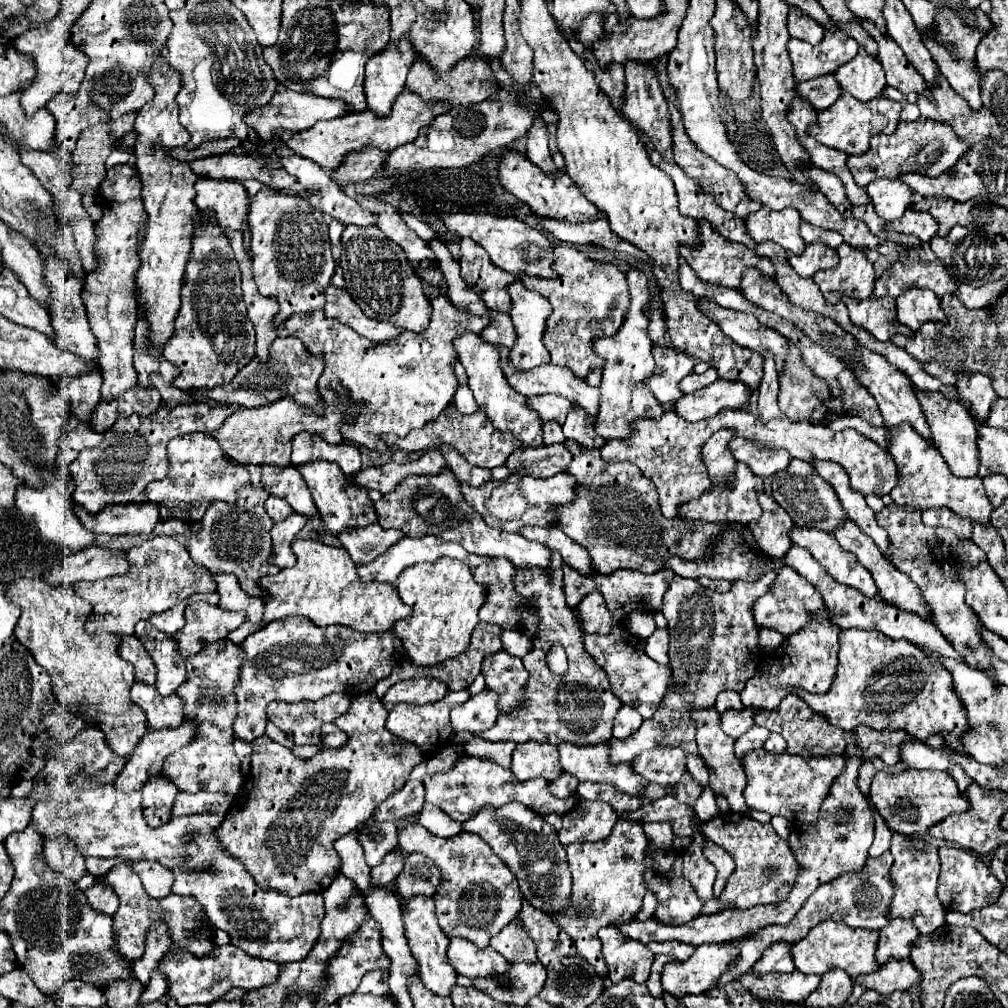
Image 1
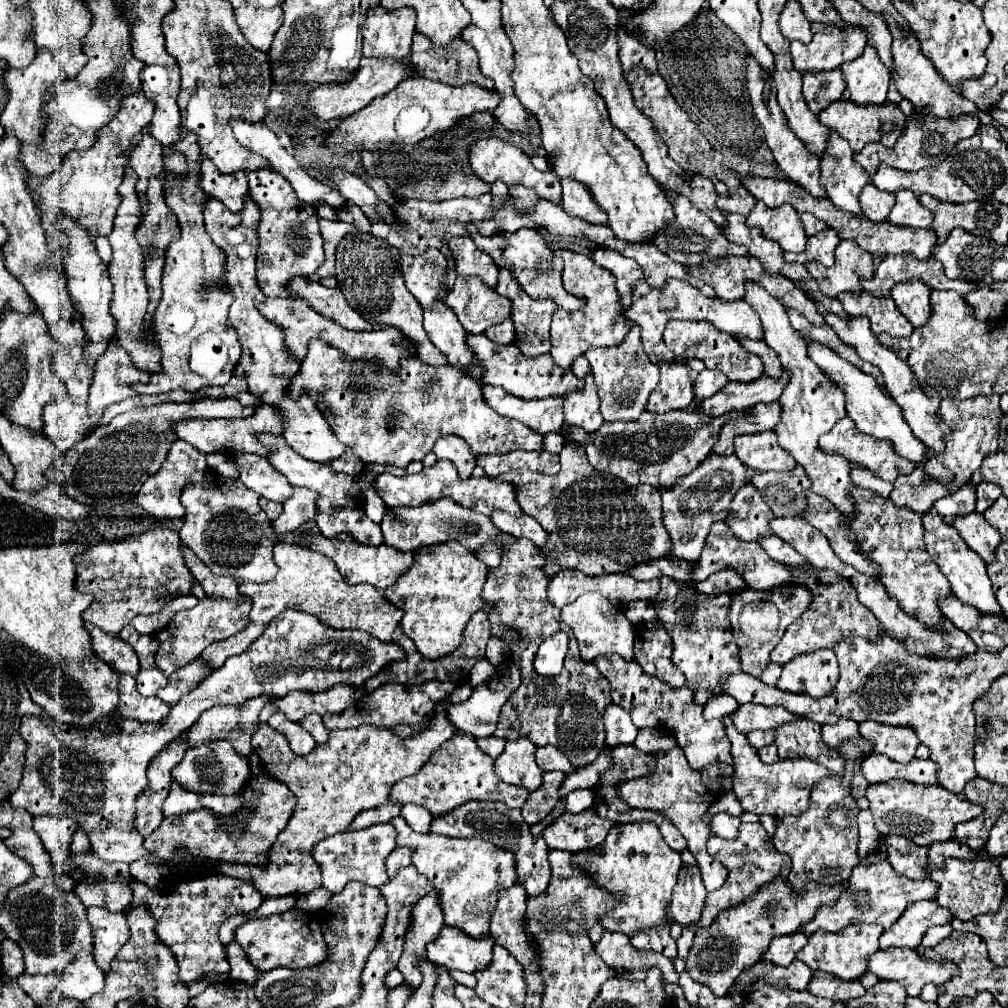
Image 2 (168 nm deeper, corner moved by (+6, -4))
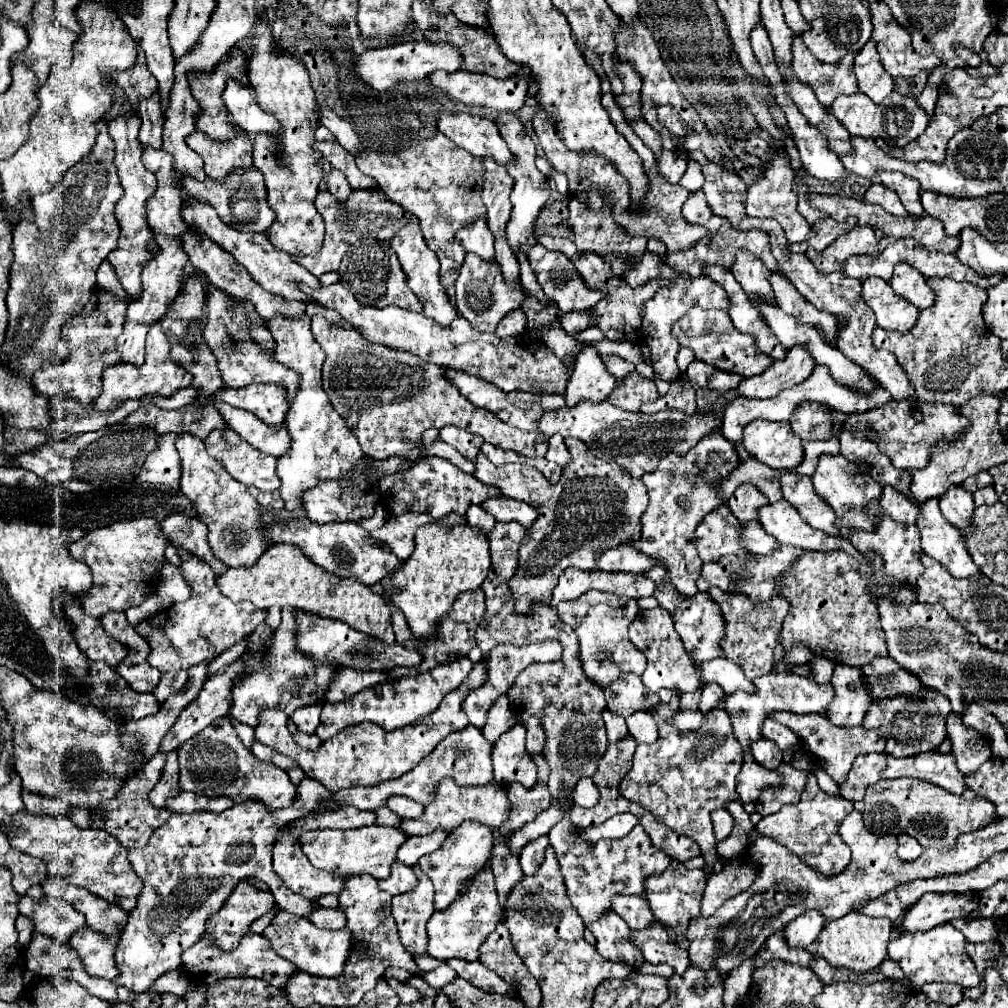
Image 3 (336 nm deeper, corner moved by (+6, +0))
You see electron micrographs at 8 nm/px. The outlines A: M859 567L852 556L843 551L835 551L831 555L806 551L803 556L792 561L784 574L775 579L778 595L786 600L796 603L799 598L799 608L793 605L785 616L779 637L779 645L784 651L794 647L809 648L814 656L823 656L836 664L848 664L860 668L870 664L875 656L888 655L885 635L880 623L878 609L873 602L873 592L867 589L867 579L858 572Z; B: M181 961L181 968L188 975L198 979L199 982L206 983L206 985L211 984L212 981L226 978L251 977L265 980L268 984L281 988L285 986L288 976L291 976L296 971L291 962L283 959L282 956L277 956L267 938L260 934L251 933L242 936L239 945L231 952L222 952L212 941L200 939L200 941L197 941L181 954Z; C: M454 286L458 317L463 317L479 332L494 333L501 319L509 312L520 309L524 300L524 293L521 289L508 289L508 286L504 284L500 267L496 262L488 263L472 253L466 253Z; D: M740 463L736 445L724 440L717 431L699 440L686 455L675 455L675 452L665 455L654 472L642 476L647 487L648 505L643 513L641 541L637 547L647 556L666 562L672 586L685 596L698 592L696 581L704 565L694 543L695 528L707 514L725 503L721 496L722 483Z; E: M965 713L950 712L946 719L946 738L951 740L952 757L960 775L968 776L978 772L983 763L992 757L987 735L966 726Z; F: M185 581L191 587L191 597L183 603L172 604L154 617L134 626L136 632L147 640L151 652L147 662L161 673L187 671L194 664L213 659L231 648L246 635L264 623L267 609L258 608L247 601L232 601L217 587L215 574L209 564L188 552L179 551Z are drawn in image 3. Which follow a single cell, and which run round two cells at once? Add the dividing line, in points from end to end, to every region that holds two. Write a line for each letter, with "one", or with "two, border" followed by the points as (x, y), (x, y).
A: one
B: one
C: one
D: one
E: one
F: one

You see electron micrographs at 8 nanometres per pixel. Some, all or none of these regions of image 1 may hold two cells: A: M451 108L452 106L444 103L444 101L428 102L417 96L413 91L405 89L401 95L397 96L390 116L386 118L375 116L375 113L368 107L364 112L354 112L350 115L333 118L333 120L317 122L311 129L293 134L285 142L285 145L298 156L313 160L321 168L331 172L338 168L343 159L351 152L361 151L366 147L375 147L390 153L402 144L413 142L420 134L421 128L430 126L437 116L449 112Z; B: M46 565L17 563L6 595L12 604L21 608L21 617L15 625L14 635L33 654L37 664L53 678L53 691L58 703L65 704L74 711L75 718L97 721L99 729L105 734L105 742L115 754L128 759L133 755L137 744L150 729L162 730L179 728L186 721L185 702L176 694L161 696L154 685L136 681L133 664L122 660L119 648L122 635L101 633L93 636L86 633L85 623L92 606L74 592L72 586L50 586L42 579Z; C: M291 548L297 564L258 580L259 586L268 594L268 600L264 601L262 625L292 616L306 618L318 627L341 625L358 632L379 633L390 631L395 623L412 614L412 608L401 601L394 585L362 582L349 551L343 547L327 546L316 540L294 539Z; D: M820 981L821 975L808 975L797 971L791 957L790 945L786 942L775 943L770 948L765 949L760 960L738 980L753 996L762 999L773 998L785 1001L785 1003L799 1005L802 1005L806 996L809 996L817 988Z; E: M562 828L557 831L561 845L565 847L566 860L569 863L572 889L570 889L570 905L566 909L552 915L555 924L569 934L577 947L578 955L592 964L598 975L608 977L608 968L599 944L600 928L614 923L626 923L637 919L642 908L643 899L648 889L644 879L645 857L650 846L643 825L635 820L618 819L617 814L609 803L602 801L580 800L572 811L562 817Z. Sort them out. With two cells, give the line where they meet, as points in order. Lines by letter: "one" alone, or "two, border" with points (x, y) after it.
A: one
B: two, border (136, 681), (130, 687), (130, 699), (145, 714), (145, 719), (150, 728)
C: one
D: two, border (752, 968), (756, 974), (769, 973), (771, 971), (789, 972), (796, 969)
E: two, border (618, 819), (612, 826), (610, 833), (603, 839), (591, 842), (569, 843), (565, 847)

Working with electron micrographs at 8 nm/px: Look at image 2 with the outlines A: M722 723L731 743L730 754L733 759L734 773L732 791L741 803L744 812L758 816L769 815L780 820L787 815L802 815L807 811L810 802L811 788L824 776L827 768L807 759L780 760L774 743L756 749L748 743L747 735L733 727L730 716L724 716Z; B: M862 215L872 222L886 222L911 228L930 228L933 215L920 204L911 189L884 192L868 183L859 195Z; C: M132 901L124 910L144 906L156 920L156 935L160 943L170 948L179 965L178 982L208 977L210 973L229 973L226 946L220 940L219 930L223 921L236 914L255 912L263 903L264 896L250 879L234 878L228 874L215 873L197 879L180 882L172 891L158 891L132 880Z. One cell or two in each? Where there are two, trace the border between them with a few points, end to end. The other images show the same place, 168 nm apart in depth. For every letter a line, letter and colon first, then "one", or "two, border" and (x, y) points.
A: two, border (758, 749), (758, 757), (764, 763), (772, 763), (779, 760)
B: two, border (895, 193), (895, 203), (888, 213), (887, 220)
C: one

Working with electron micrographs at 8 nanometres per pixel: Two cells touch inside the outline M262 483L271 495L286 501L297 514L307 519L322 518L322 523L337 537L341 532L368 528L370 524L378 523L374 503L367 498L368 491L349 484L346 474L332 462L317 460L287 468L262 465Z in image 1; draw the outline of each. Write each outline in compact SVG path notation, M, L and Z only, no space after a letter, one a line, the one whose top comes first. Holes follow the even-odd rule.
M317 460L308 464L300 464L298 471L305 479L322 523L326 524L331 534L339 537L341 532L368 528L370 524L378 523L374 503L367 498L368 491L358 489L357 485L349 484L346 474L337 467L337 464Z
M262 465L262 483L271 495L283 499L293 510L307 519L317 519L317 506L298 467L275 468Z

